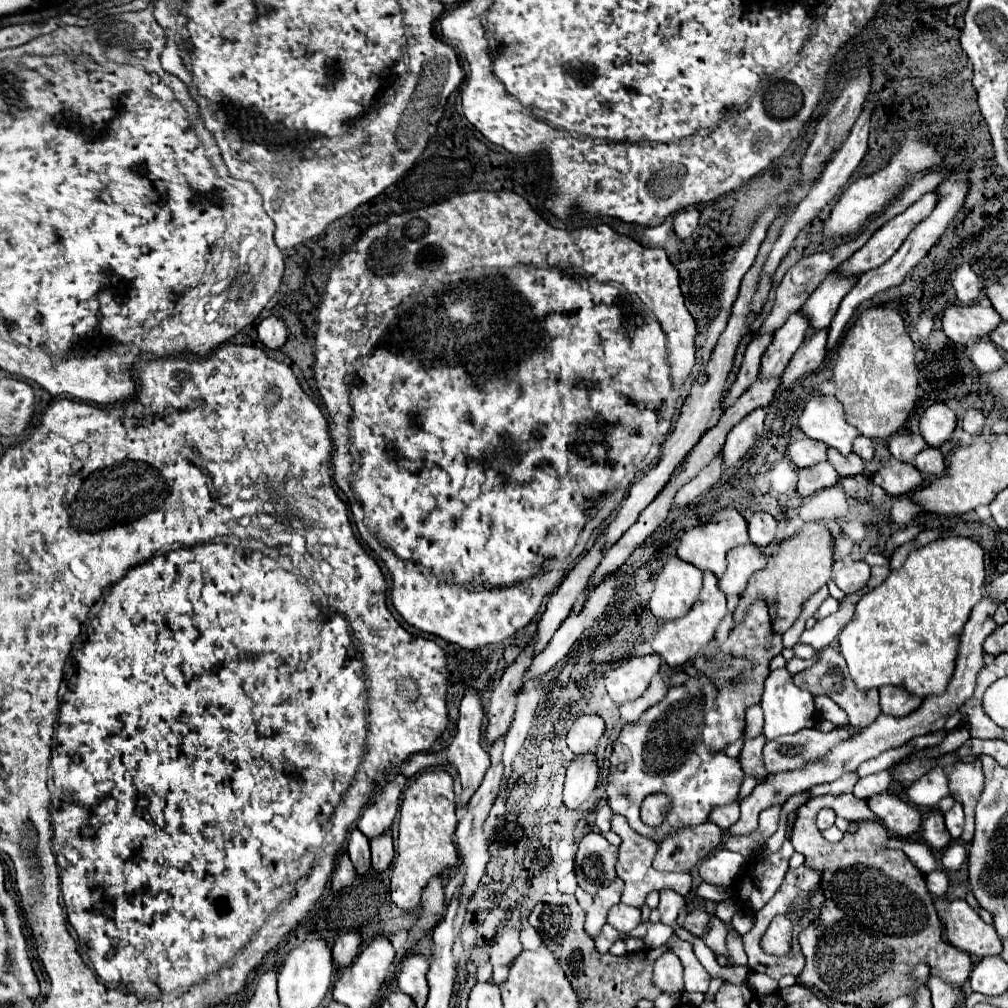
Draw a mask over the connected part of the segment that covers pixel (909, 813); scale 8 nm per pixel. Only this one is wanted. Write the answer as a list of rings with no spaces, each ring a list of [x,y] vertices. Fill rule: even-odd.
[[[890,792],[874,794],[868,798],[868,806],[872,808],[874,814],[882,818],[890,836],[908,840],[920,828],[920,820],[922,820],[920,810],[896,794]]]

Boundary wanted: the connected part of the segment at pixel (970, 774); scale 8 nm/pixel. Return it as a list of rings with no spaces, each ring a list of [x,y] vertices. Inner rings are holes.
[[[958,760],[956,764],[944,766],[944,772],[950,782],[950,794],[954,796],[956,802],[960,802],[964,806],[966,824],[964,824],[962,840],[972,842],[972,838],[974,838],[974,806],[976,806],[978,796],[984,787],[982,764],[978,760],[972,760],[972,762]]]

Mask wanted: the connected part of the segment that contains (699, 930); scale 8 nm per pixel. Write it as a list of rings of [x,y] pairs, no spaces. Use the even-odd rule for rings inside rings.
[[[704,910],[688,912],[684,928],[694,936],[702,936],[708,930],[708,912],[704,912]]]

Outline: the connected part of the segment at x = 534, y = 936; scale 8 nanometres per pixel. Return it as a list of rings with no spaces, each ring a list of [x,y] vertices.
[[[527,920],[523,921],[520,930],[520,941],[524,950],[538,950],[542,946],[545,946],[542,937],[538,934],[538,931],[532,927]]]

